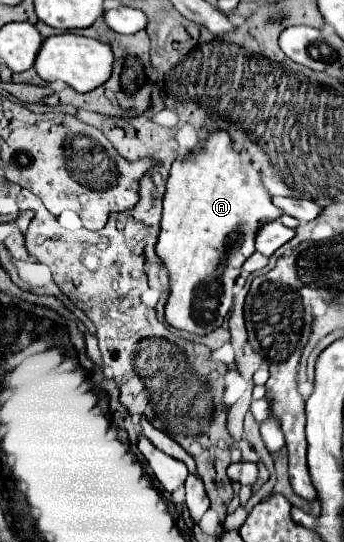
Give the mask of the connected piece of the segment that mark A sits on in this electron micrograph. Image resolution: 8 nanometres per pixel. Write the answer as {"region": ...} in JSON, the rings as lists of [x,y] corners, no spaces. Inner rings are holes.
{"region":[[[213,129],[197,153],[179,157],[167,179],[161,235],[157,241],[157,255],[171,273],[171,295],[165,307],[167,323],[179,331],[195,335],[215,331],[231,309],[233,285],[241,275],[243,263],[255,253],[257,231],[265,223],[277,221],[281,215],[283,211],[273,205],[273,195],[265,189],[261,173],[233,149],[227,129]]]}

